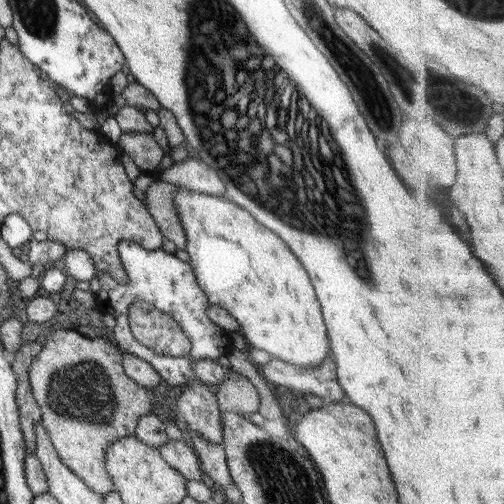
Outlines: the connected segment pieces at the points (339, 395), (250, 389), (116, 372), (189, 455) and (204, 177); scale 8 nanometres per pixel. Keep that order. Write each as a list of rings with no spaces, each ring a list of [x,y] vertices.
[[[331,353],[328,358],[324,358],[322,366],[314,368],[296,367],[272,357],[268,364],[259,369],[270,384],[280,384],[284,388],[292,388],[294,392],[310,392],[320,398],[328,396],[328,400],[336,403],[341,402],[345,396],[337,380],[337,370]]]
[[[228,368],[230,375],[222,381],[217,394],[221,412],[234,412],[249,418],[258,411],[260,397],[258,390],[244,377],[242,372]]]
[[[58,329],[50,335],[49,342],[43,345],[28,372],[34,399],[41,408],[42,426],[58,456],[90,490],[102,496],[114,491],[113,478],[105,469],[106,449],[115,440],[135,436],[138,421],[153,410],[147,390],[125,374],[122,366],[123,354],[117,346],[101,336],[91,339],[78,330]]]
[[[183,439],[178,441],[169,440],[159,448],[162,458],[177,470],[187,480],[202,481],[202,472],[195,450],[186,445]]]
[[[190,157],[182,163],[174,163],[170,168],[161,171],[160,181],[210,196],[220,197],[226,192],[224,181],[215,170],[202,160],[194,160]]]

